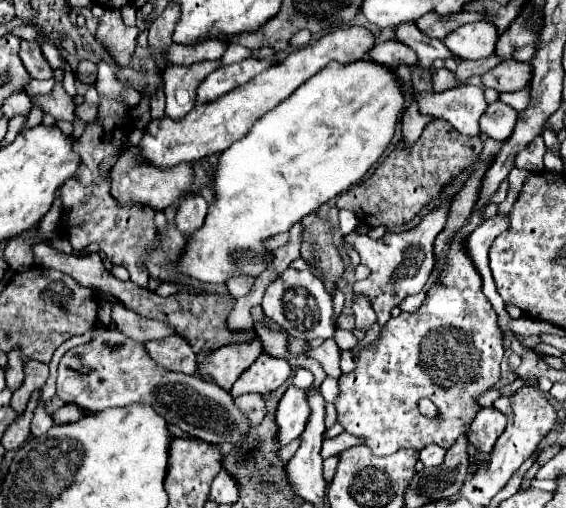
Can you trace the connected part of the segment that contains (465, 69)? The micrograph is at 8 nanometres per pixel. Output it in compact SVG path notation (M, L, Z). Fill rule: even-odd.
M492 55L490 59L484 59L484 61L460 61L460 63L458 63L458 71L456 71L454 75L456 75L458 81L464 83L468 77L472 77L472 75L482 75L484 71L492 69L492 67L498 65L498 63L500 63L500 59L498 59L496 55Z

